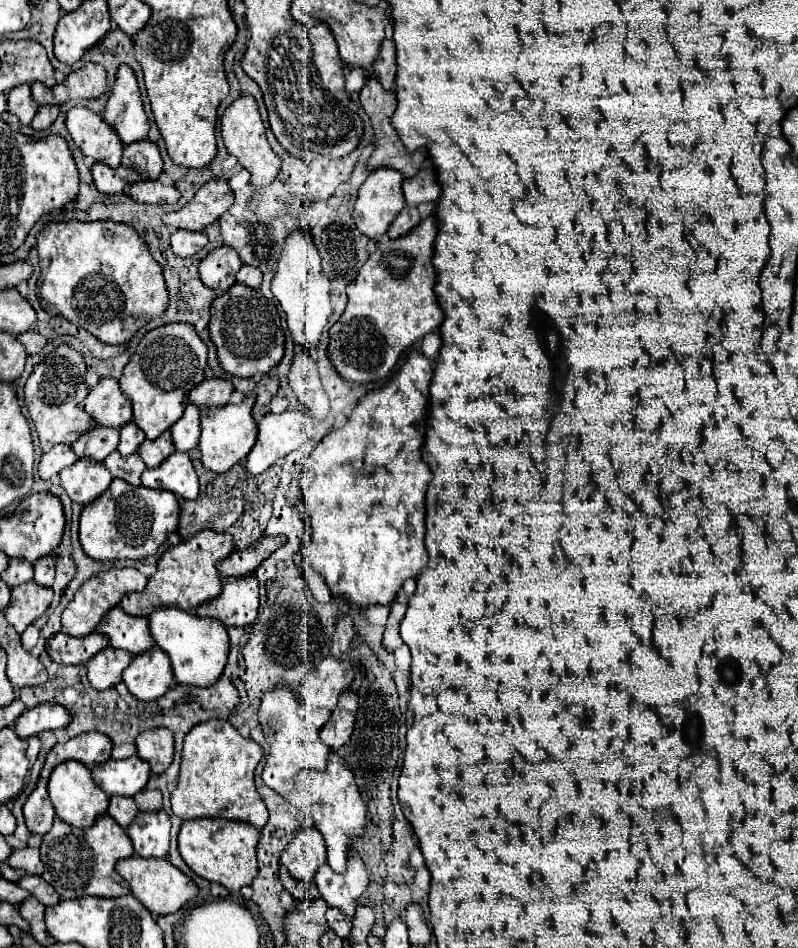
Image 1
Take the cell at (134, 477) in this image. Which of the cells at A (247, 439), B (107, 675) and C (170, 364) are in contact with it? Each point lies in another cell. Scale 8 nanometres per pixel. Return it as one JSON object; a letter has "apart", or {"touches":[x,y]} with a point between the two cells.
{"A":"apart","B":"apart","C":{"touches":[141,459]}}

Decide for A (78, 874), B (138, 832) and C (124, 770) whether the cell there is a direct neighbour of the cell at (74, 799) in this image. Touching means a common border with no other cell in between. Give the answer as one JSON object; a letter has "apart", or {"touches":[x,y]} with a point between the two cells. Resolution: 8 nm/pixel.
{"A":{"touches":[79,828]},"B":"apart","C":{"touches":[97,785]}}

